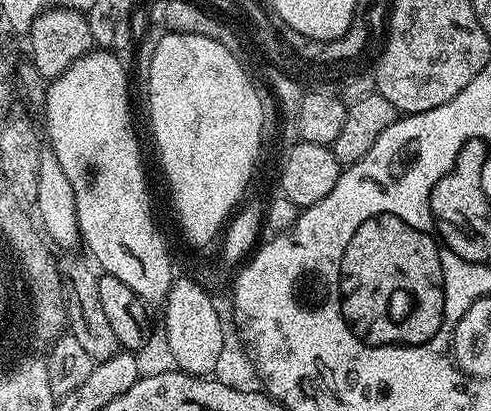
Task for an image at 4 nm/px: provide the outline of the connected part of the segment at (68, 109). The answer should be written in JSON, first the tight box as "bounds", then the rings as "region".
{"bounds":[46,48,176,307],"region":[[[95,48],[46,86],[46,134],[76,196],[81,245],[90,249],[105,273],[128,284],[151,307],[161,307],[176,271],[170,263],[171,252],[163,249],[160,232],[150,226],[150,214],[146,214],[138,150],[134,150],[130,126],[126,126],[126,81],[122,74],[127,67],[118,58],[117,53]]]}

